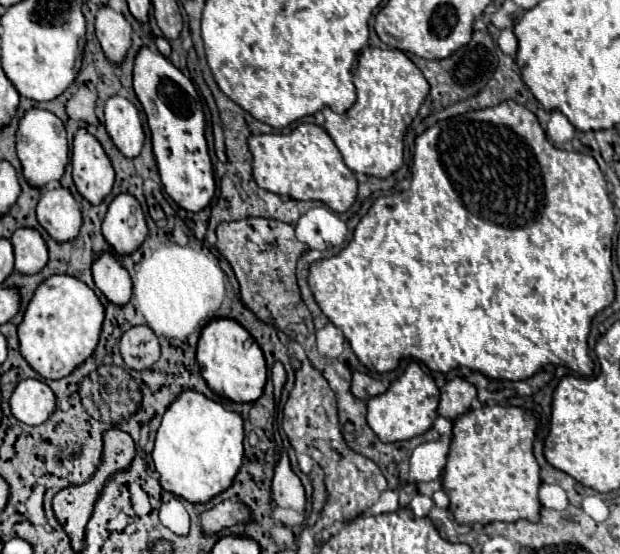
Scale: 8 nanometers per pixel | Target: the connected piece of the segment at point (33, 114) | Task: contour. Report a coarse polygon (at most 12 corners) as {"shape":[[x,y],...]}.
{"shape":[[28,110],[16,132],[32,188],[60,182],[68,142],[58,116]]}

